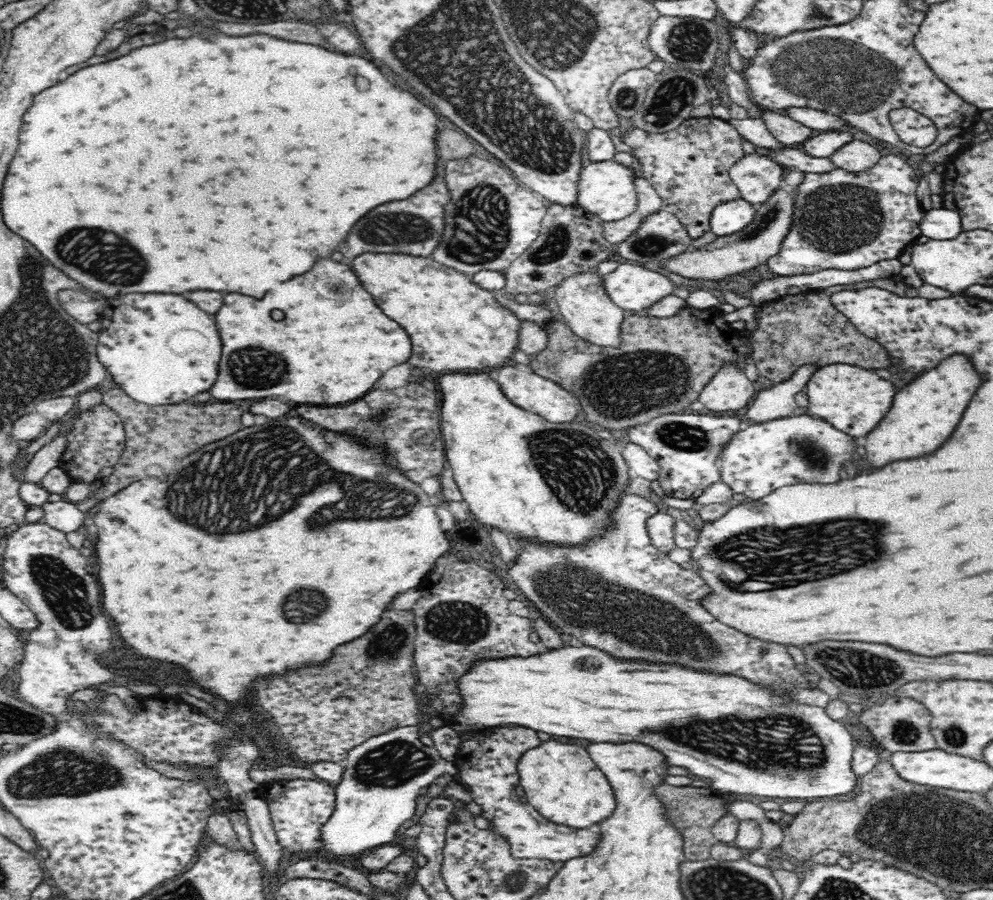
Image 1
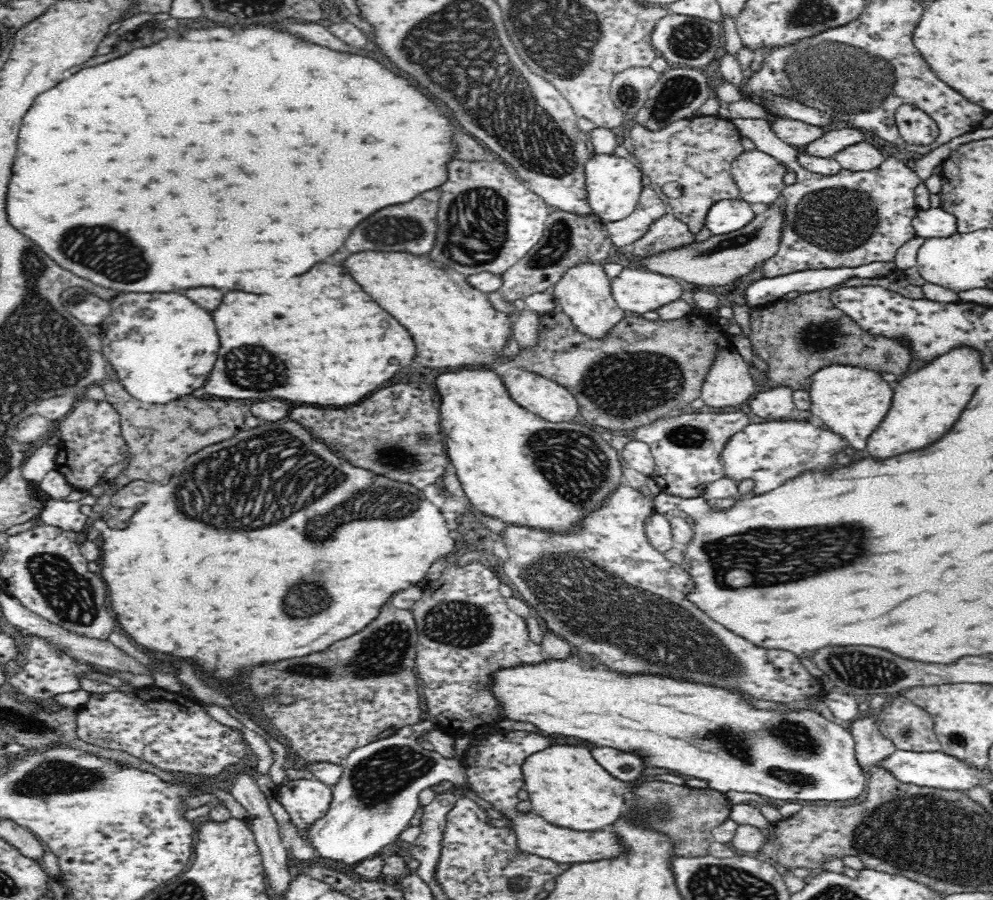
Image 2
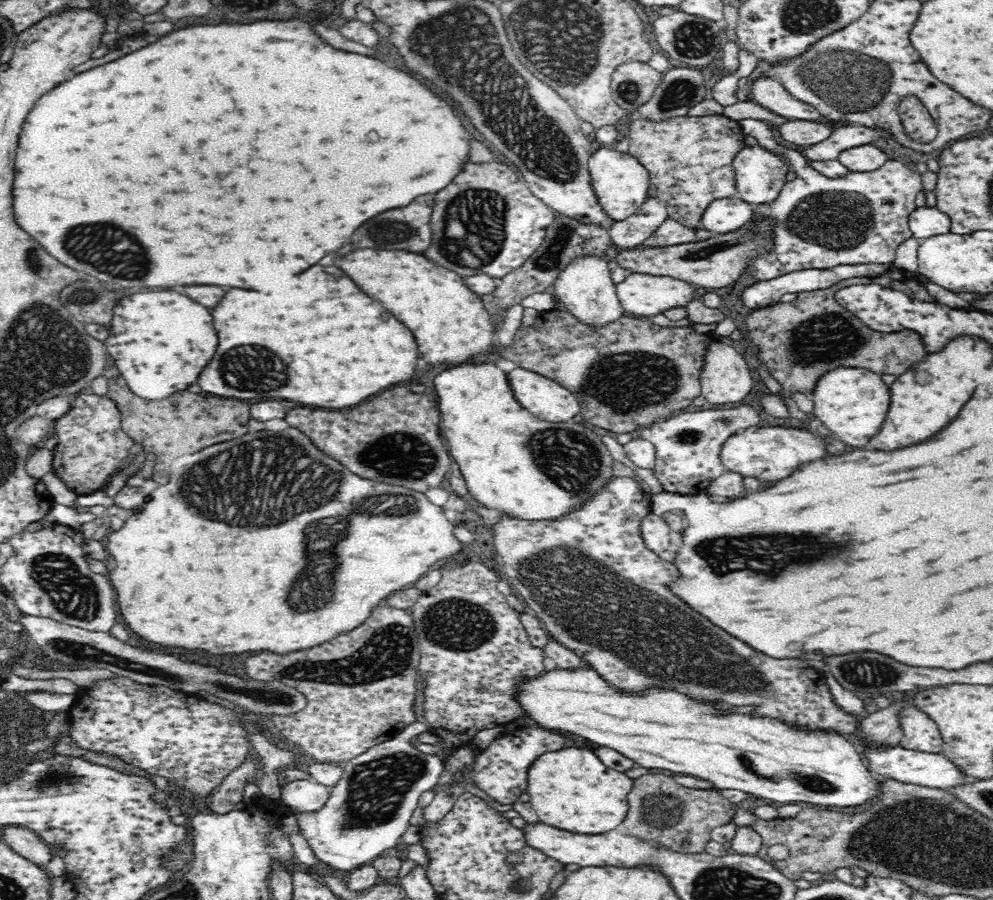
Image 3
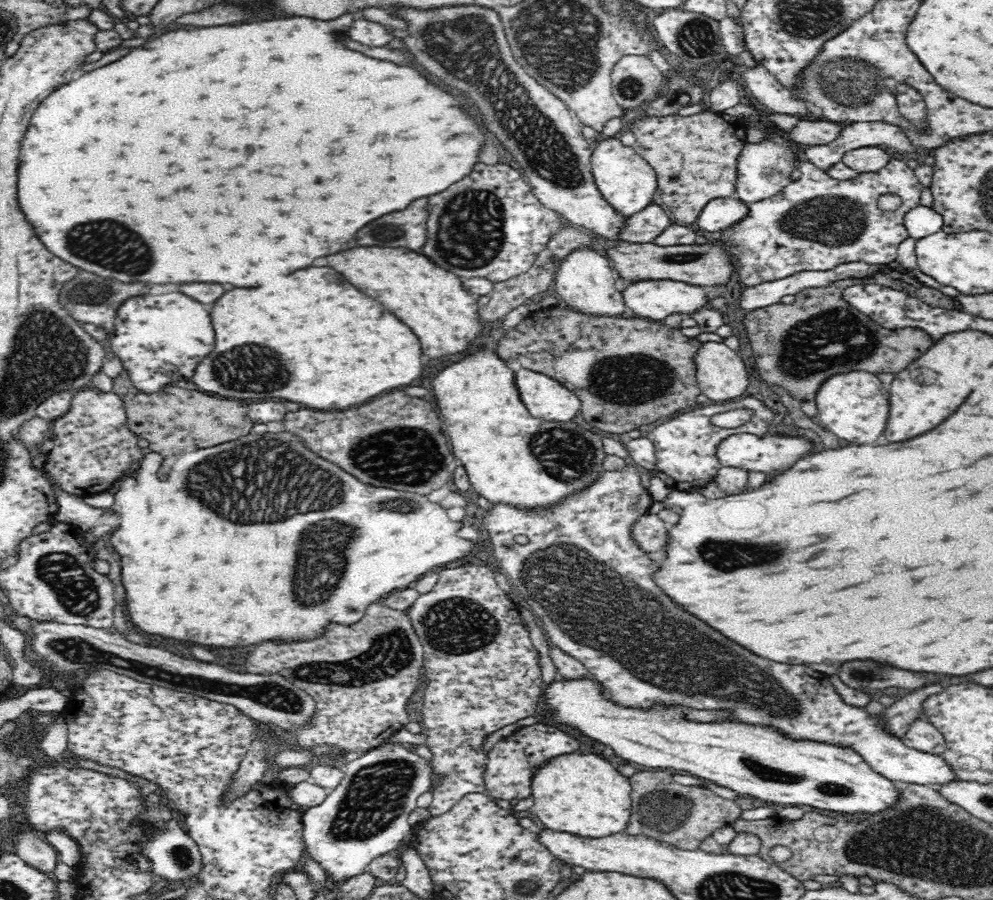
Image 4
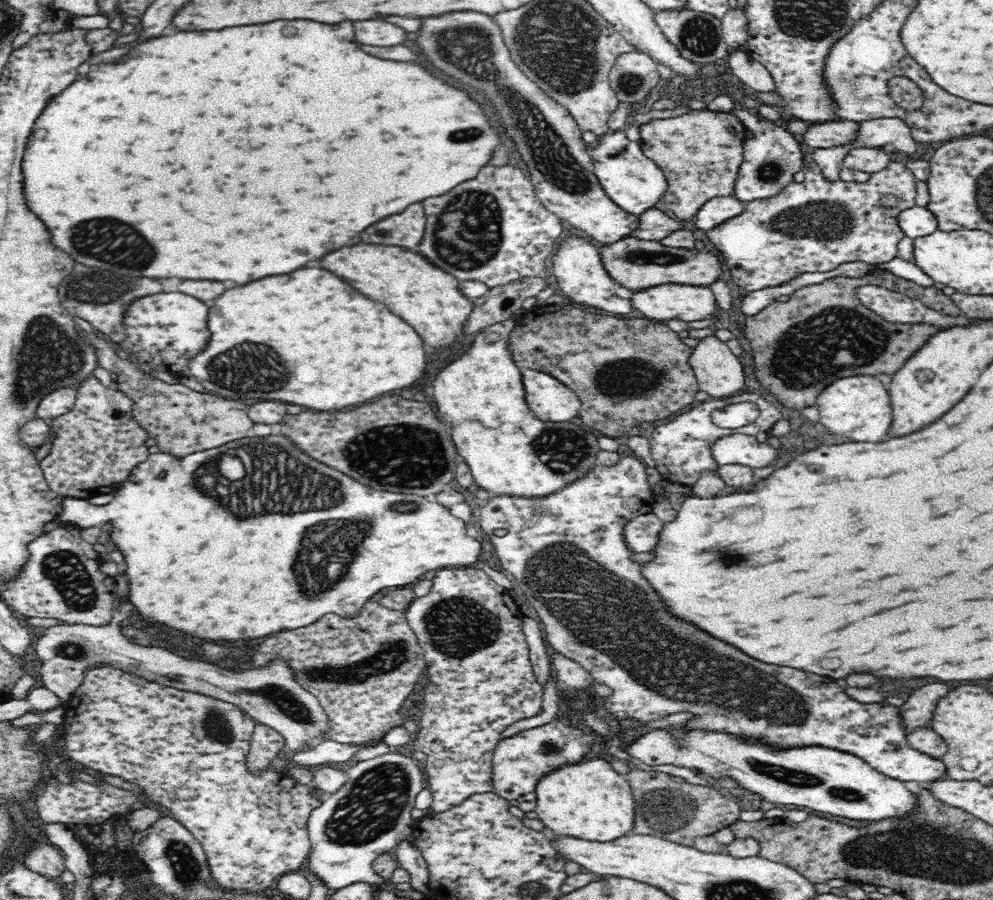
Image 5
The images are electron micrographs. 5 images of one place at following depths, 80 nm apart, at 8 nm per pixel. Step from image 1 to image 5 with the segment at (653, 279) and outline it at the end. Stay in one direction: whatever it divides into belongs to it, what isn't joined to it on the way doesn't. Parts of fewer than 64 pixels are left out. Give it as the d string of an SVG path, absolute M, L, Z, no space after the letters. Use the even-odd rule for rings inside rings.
M665 284L648 291L634 292L630 299L636 315L644 316L654 321L683 320L684 322L708 322L718 312L718 302L710 286L696 287L685 284Z

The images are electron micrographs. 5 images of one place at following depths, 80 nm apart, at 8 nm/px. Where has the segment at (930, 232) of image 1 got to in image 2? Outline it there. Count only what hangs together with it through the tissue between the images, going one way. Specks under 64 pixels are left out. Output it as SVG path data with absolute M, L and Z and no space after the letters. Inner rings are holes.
M938 207L919 210L912 218L912 229L915 237L932 239L948 237L956 234L954 216Z

